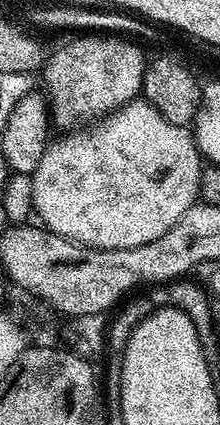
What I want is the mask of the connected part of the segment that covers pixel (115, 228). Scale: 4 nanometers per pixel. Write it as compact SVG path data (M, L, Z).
M148 100L127 101L122 108L113 109L107 117L97 120L91 127L80 127L75 131L65 132L56 142L54 141L47 146L41 162L31 174L32 208L35 216L40 216L39 224L49 233L57 233L60 237L74 241L78 245L86 245L89 249L129 249L166 235L166 231L170 231L170 227L174 227L174 223L178 223L182 215L186 215L188 208L197 204L200 195L202 158L200 150L196 147L193 130L168 122Z

